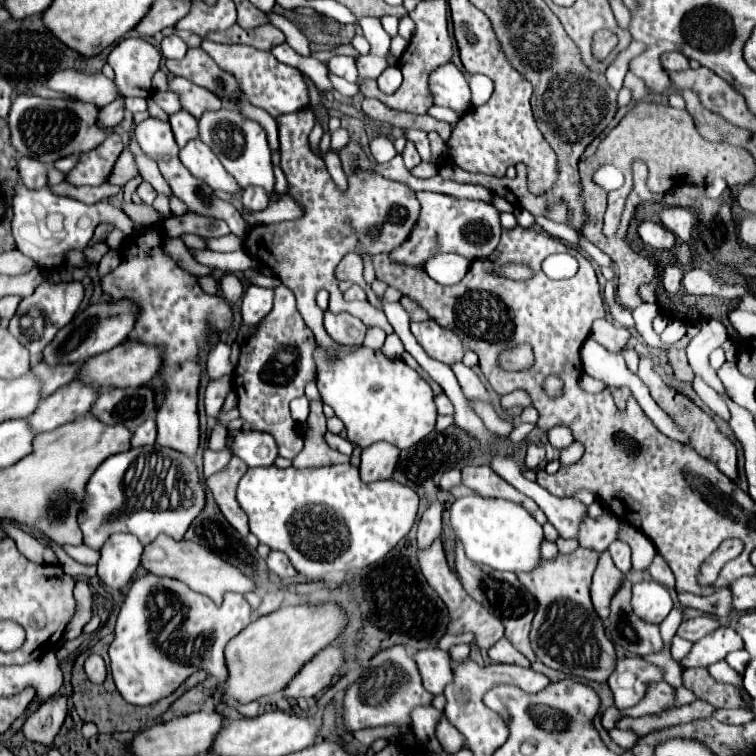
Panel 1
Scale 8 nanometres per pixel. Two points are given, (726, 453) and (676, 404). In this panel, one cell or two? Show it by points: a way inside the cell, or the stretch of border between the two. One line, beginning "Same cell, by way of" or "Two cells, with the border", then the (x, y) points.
Same cell, by way of (700, 432)

